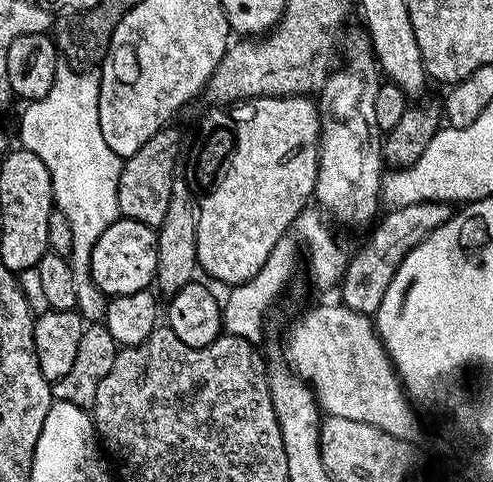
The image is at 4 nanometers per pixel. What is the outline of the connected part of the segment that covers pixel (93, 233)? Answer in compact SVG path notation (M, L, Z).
M60 59L56 63L54 87L50 87L50 95L27 102L20 117L19 144L46 163L46 171L50 171L52 180L55 208L70 219L74 234L70 260L78 295L76 309L88 323L103 322L104 313L108 310L104 292L92 281L90 257L94 243L98 243L102 231L120 217L118 179L122 159L110 151L102 135L102 123L98 123L99 94L99 72L81 71Z

